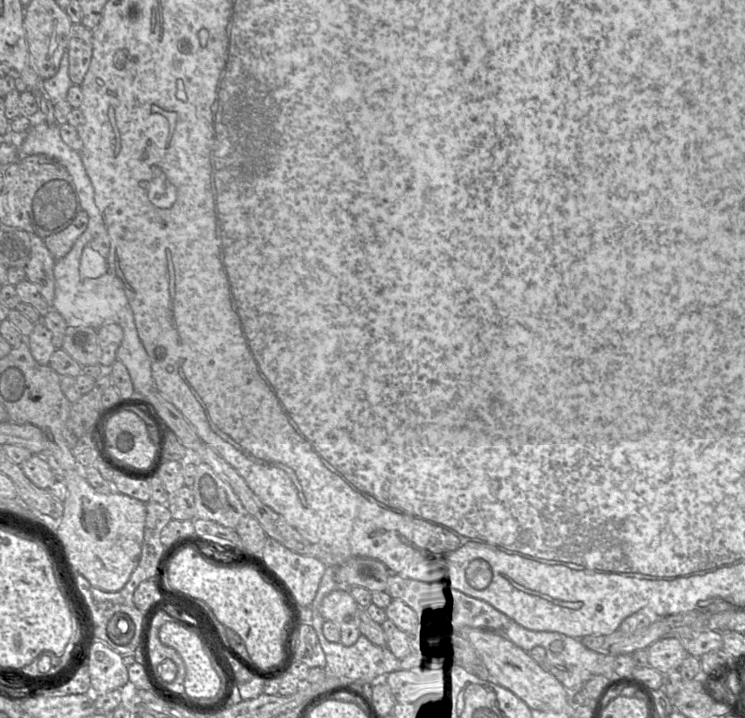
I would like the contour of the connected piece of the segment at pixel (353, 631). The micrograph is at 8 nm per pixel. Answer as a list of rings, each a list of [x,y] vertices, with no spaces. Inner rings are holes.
[[[338,589],[327,594],[319,606],[319,614],[324,621],[339,627],[340,644],[352,646],[361,636],[358,628],[359,606],[347,589]]]

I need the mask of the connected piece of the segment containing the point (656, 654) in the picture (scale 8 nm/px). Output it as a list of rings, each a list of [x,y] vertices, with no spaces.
[[[665,636],[647,648],[649,666],[667,674],[678,670],[684,658],[688,655],[678,637]]]

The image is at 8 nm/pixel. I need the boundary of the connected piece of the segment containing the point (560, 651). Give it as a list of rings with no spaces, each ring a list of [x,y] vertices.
[[[514,621],[509,622],[504,635],[526,652],[535,647],[543,647],[546,650],[543,669],[555,676],[570,693],[579,691],[585,682],[595,676],[593,675],[593,667],[600,662],[602,657],[607,656],[588,649],[578,638],[557,632],[529,630]]]

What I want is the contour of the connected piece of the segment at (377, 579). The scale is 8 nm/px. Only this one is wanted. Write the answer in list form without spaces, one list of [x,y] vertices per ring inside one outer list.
[[[352,558],[336,567],[336,581],[344,588],[362,587],[370,592],[386,592],[390,571],[380,561]]]

